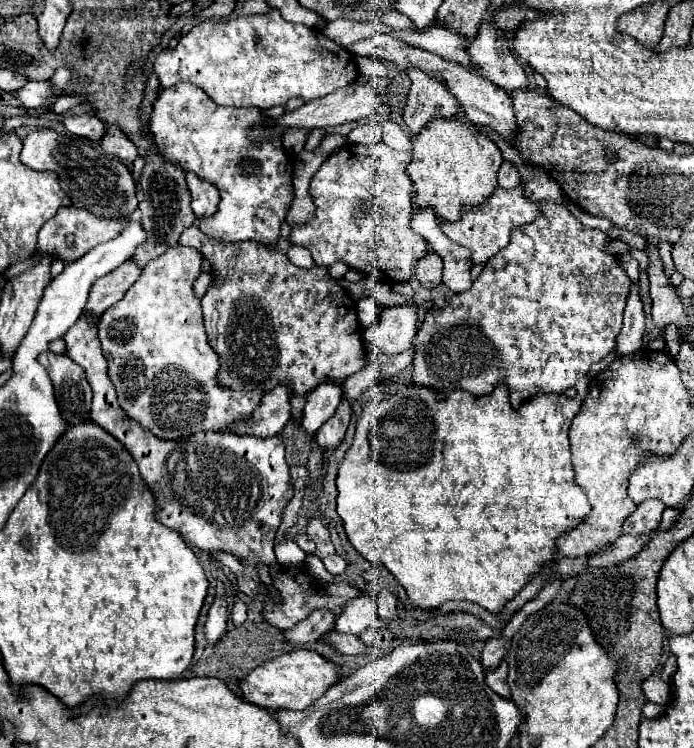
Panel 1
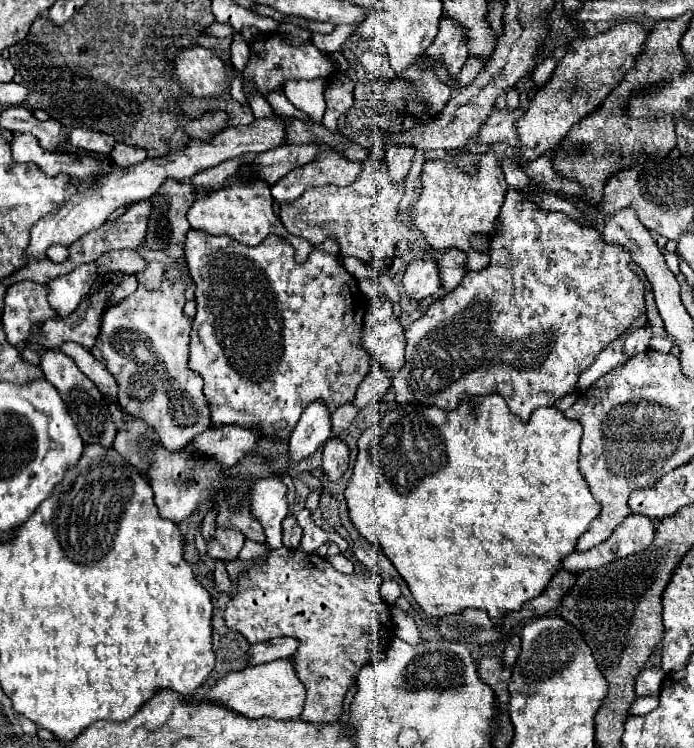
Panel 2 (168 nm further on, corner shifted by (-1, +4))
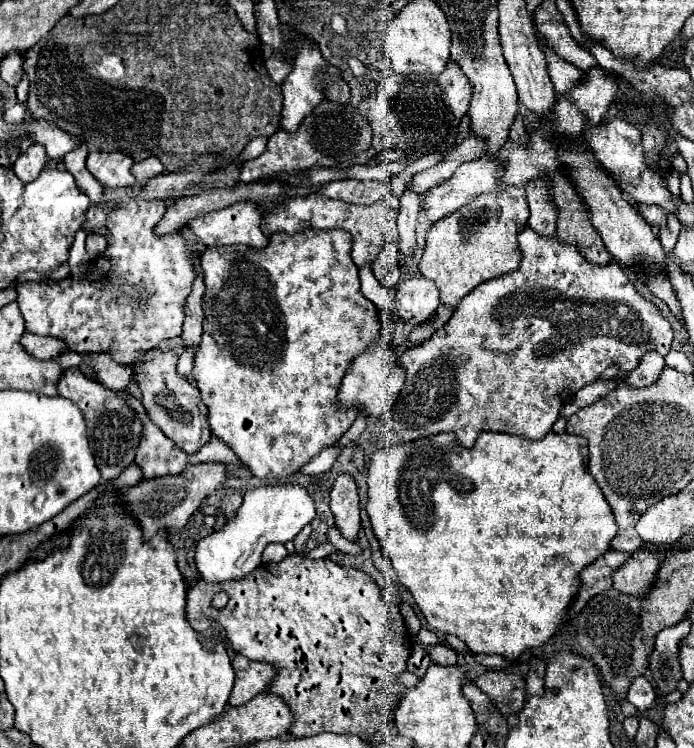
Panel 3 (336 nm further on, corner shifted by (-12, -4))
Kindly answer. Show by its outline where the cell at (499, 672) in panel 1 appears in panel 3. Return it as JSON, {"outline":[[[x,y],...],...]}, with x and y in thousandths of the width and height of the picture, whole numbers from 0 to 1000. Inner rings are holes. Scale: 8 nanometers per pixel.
{"outline":[[[703,896],[689,904],[683,914],[709,933],[712,947],[726,960],[744,957],[758,939],[755,906],[749,906],[746,901],[732,901],[726,896]]]}

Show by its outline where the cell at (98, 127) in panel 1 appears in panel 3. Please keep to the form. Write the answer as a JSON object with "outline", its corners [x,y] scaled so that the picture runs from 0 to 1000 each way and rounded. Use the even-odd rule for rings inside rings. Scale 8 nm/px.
{"outline":[[[130,203],[124,222],[130,233],[156,251],[184,251],[193,249],[193,235],[187,230],[190,211],[173,203]]]}

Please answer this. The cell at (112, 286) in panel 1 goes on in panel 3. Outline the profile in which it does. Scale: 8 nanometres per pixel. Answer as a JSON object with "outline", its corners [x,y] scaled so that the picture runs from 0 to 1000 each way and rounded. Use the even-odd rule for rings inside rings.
{"outline":[[[35,444],[29,460],[37,465],[40,473],[46,473],[55,481],[78,481],[92,468],[98,468],[92,455],[81,455],[75,449],[61,452],[61,449],[52,449],[52,447],[43,447],[43,444]]]}

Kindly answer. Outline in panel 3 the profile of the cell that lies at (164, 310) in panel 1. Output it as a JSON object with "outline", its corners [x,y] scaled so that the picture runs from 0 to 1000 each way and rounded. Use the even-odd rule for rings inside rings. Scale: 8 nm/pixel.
{"outline":[[[219,465],[219,468],[202,471],[199,484],[190,487],[190,492],[196,492],[193,508],[199,511],[199,519],[205,524],[205,540],[213,548],[219,564],[245,588],[251,588],[256,599],[262,599],[268,607],[280,607],[305,583],[300,570],[300,545],[288,535],[285,519],[268,503],[256,500],[254,487],[256,487],[256,473],[248,465],[239,465],[239,468]]]}

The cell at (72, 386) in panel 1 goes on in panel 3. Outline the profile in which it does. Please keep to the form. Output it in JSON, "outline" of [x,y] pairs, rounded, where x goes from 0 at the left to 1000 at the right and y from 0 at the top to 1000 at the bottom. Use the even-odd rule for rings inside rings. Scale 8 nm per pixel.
{"outline":[[[98,492],[84,508],[84,527],[104,535],[121,553],[124,570],[127,570],[127,583],[130,583],[130,599],[138,612],[138,623],[147,631],[147,639],[164,642],[173,636],[193,615],[193,602],[202,591],[202,578],[205,570],[193,559],[190,548],[156,519],[150,519],[144,511],[127,505],[121,497],[112,492]]]}

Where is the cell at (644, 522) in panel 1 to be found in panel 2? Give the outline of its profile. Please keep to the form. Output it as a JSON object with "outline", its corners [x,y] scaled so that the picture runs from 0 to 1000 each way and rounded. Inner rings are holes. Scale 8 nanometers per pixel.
{"outline":[[[903,690],[901,701],[895,701],[895,706],[872,722],[872,727],[849,733],[846,738],[826,738],[811,749],[811,759],[826,767],[849,759],[866,759],[883,749],[929,735],[938,727],[941,714],[941,695],[929,695],[929,690]]]}

